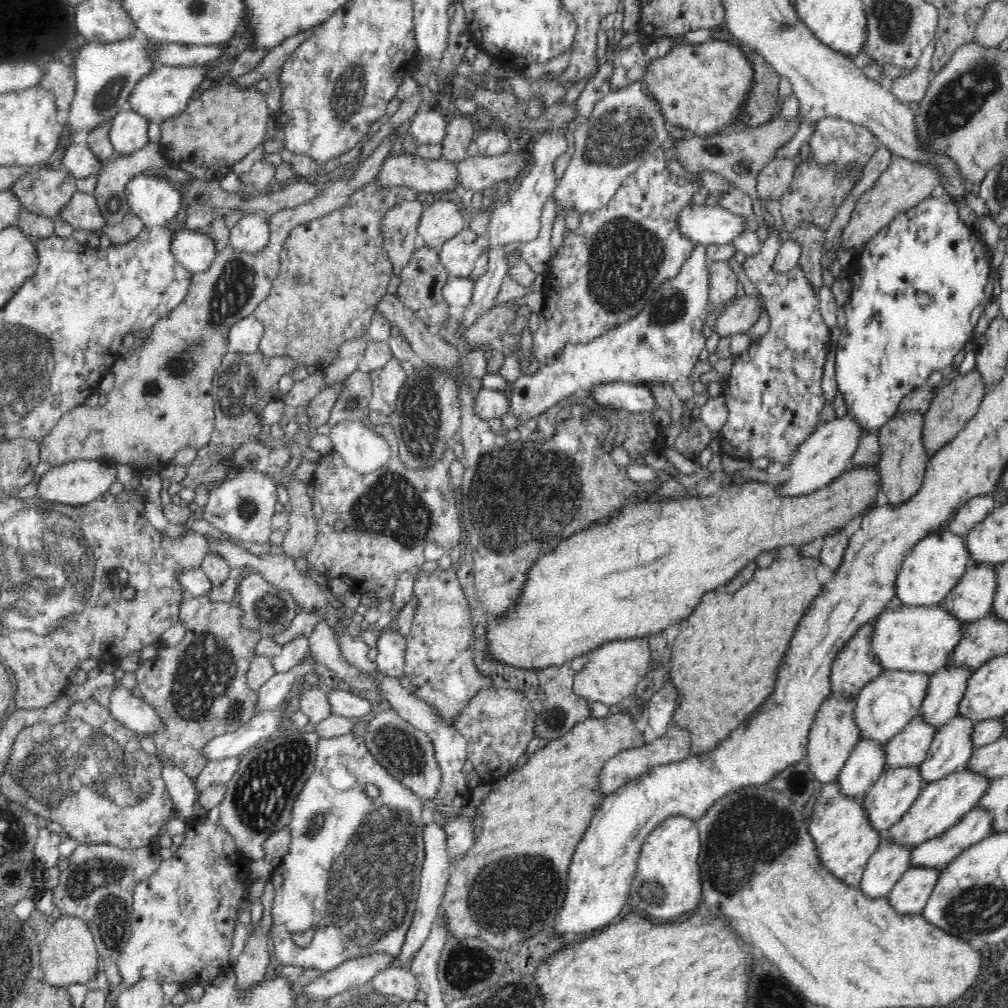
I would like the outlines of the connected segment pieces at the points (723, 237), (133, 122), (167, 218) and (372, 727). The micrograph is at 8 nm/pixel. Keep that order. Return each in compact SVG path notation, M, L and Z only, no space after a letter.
M712 202L702 206L692 205L678 214L681 234L709 249L720 247L724 250L743 231L744 225L748 225L745 218Z
M125 107L110 122L110 143L116 155L132 155L149 144L150 122L140 114Z
M136 175L125 186L129 210L146 227L171 222L183 210L183 187L166 177Z
M392 708L377 711L367 719L367 732L363 740L376 761L390 775L406 785L422 800L434 799L440 788L440 765L434 758L434 743L422 730L414 728Z

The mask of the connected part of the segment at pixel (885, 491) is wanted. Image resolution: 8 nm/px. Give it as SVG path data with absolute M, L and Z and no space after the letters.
M915 410L904 412L894 416L877 430L880 445L877 468L880 474L881 501L891 506L898 506L910 500L922 486L925 468L930 458L921 442L924 417L924 414Z

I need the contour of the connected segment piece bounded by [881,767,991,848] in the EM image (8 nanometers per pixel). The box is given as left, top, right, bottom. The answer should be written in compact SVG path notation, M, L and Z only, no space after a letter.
M965 767L950 773L942 780L925 784L906 814L893 824L890 830L882 834L881 840L914 848L922 842L940 837L940 834L952 829L952 826L958 824L965 814L978 805L990 781L990 778L984 778L981 774L976 774Z

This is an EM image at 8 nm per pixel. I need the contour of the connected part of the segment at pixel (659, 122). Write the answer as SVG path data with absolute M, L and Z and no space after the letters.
M642 80L630 84L628 87L613 90L593 109L592 115L578 123L574 132L574 146L576 152L569 161L563 176L557 180L551 197L557 209L564 213L567 218L568 212L576 210L580 214L595 212L605 206L616 194L622 181L632 174L644 161L648 154L660 149L663 142L672 138L669 136L669 127L662 117L662 111L658 103L644 95Z

